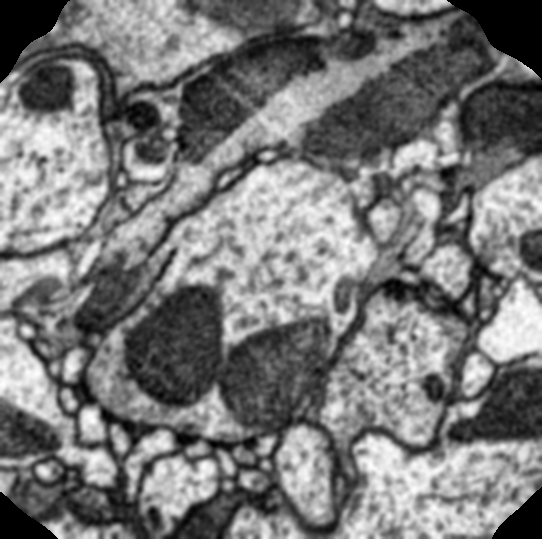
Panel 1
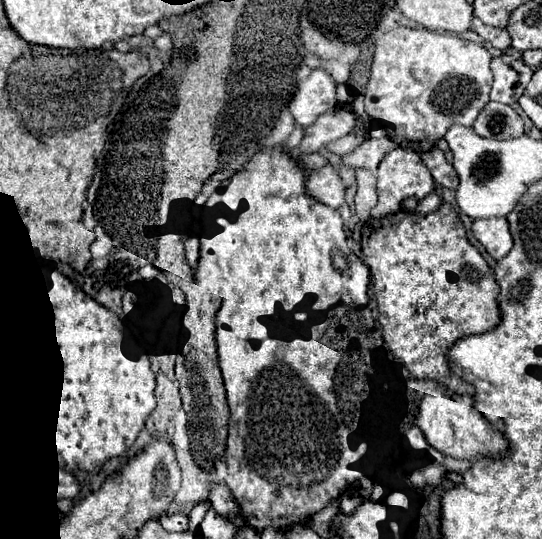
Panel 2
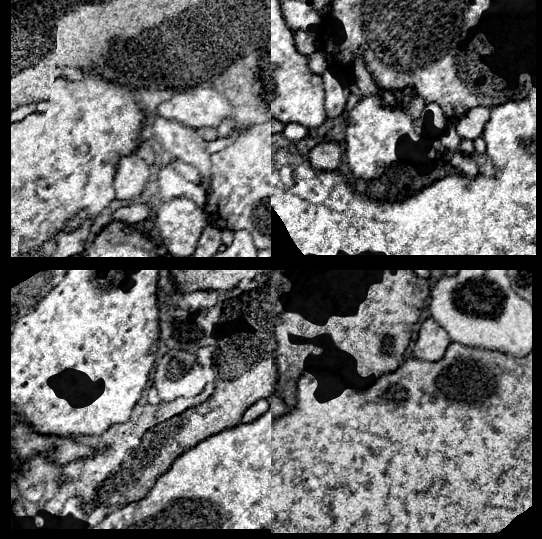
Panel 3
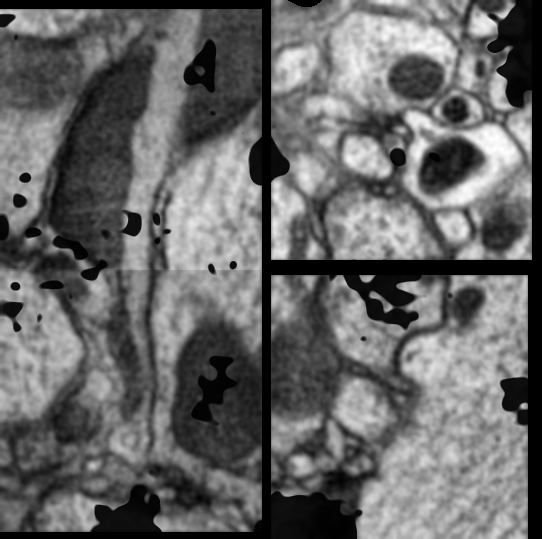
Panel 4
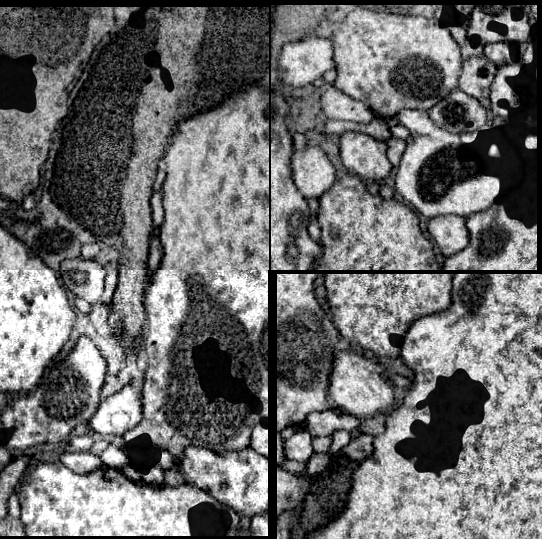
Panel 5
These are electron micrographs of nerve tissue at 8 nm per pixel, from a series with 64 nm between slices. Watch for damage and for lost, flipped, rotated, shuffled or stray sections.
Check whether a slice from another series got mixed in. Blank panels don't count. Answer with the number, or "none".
none

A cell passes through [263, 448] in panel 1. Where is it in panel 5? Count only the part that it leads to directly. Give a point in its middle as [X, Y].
[341, 439]

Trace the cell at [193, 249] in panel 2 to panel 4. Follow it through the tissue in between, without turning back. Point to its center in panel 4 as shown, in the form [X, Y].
[160, 269]

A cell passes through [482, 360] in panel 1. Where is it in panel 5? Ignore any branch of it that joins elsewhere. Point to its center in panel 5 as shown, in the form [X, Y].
[451, 235]

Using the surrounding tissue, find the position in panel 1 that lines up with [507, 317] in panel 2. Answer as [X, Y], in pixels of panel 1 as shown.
[428, 444]

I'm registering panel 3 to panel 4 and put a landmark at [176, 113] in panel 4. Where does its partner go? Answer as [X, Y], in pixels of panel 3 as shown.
[120, 34]

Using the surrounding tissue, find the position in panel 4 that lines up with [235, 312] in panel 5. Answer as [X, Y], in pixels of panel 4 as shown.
[242, 328]

